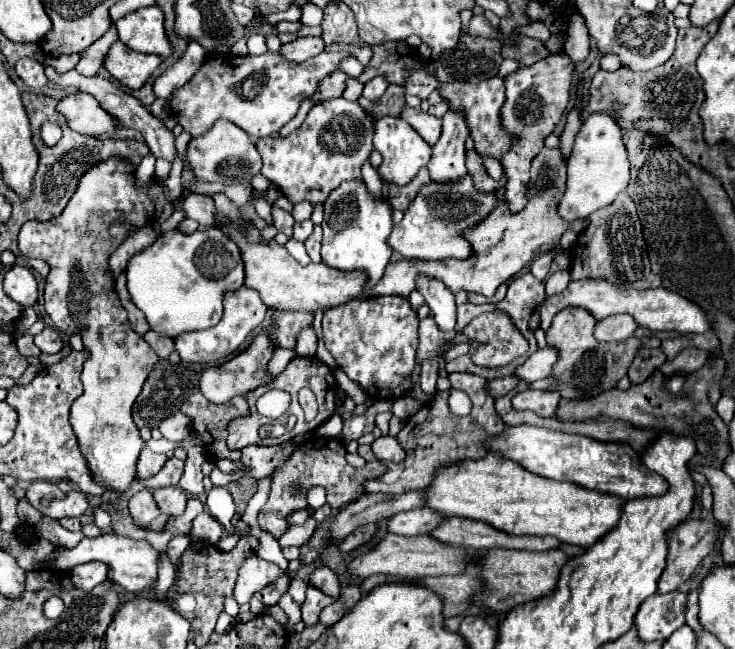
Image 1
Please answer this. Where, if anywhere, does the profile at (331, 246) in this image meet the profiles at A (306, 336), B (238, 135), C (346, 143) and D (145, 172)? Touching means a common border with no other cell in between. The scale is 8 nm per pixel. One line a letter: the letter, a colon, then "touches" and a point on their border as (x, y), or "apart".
A: apart
B: apart
C: touches (338, 185)
D: apart

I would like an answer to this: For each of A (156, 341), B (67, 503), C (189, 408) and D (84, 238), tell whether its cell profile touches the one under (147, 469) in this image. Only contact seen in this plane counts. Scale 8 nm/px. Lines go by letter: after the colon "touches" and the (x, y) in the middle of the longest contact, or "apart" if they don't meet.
A: apart
B: apart
C: apart
D: touches (136, 461)

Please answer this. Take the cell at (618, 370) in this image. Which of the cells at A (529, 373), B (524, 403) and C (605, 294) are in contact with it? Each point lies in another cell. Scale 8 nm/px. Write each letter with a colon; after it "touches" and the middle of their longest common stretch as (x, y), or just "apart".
A: touches (556, 357)
B: touches (554, 390)
C: touches (572, 307)

